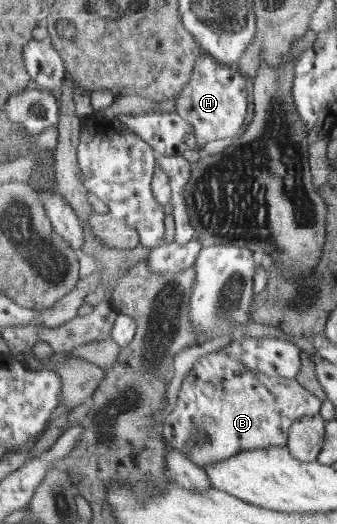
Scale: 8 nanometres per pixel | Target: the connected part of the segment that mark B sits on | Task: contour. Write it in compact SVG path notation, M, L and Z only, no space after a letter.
M212 351L201 358L190 370L188 376L183 380L181 387L178 392L178 399L175 404L175 409L167 416L163 423L163 435L165 441L170 444L176 450L182 450L186 452L190 458L196 462L200 467L204 469L204 466L208 464L216 464L216 462L224 462L228 458L232 458L234 454L240 454L240 452L246 452L246 450L260 450L270 449L271 447L286 447L289 442L289 431L291 426L300 418L305 416L316 415L320 412L320 400L298 384L298 382L292 378L281 378L280 376L270 377L262 372L255 372L250 368L247 368L241 360L231 356L228 351Z

